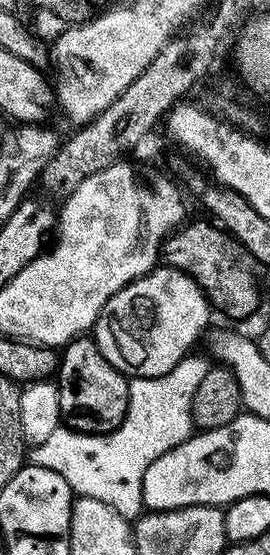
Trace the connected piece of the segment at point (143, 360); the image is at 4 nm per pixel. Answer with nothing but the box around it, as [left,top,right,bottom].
[106,275,210,377]

